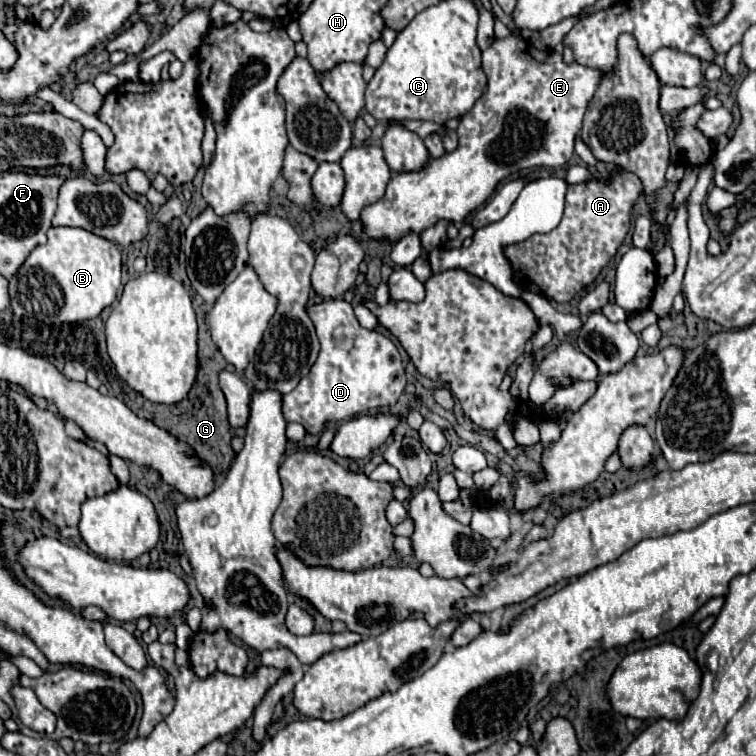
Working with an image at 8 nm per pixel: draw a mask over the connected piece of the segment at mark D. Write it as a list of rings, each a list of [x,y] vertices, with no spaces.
[[[329,299],[329,301],[321,301],[315,303],[307,309],[309,317],[315,323],[317,329],[317,337],[321,341],[321,351],[317,361],[313,363],[311,371],[299,381],[299,385],[283,395],[283,415],[287,421],[297,421],[301,423],[307,433],[315,435],[321,433],[325,429],[327,421],[341,421],[341,419],[349,419],[357,413],[363,413],[371,407],[391,407],[397,403],[399,395],[405,391],[405,369],[401,365],[401,355],[397,351],[397,347],[393,345],[393,341],[377,331],[367,331],[359,325],[355,313],[353,313],[353,305],[345,299]]]

